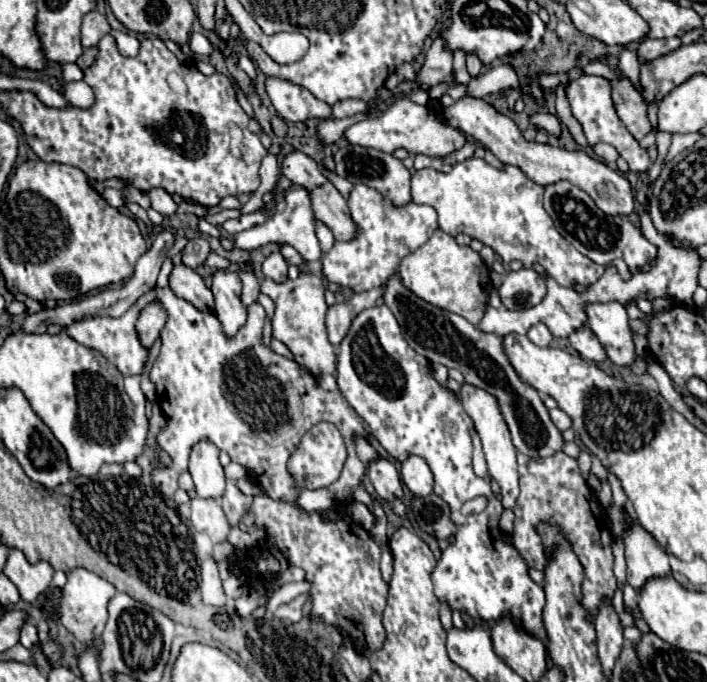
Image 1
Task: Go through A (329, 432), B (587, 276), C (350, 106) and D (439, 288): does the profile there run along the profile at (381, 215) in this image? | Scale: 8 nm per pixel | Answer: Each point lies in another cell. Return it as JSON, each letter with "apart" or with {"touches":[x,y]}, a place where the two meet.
{"A":"apart","B":{"touches":[432,207]},"C":"apart","D":{"touches":[416,248]}}

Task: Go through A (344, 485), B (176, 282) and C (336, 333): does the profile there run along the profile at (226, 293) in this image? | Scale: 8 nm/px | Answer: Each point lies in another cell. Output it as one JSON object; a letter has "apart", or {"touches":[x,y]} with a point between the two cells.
{"A":{"touches":[223,327]},"B":{"touches":[213,299]},"C":"apart"}

